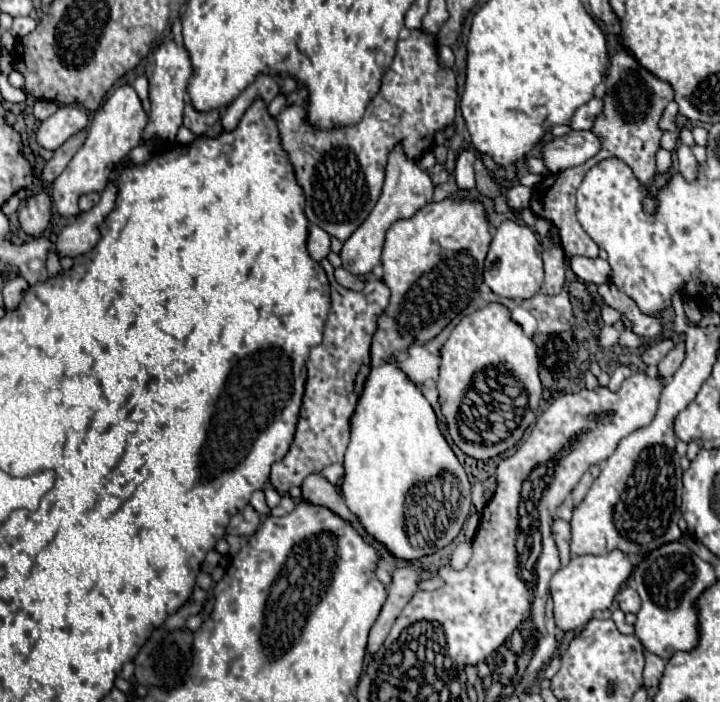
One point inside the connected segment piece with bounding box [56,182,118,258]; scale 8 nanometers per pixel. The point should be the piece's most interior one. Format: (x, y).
(82, 235)

